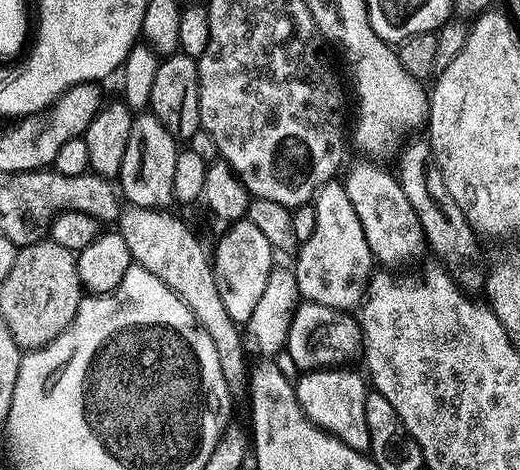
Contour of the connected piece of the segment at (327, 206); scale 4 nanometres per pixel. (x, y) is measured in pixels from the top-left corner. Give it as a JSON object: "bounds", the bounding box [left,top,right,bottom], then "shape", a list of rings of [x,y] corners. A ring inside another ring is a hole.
{"bounds":[295,181,375,311],"shape":[[[330,181],[323,184],[315,196],[315,233],[300,244],[296,252],[297,265],[295,272],[298,281],[300,298],[307,303],[327,305],[331,309],[349,311],[356,308],[364,300],[369,290],[369,280],[375,271],[375,260],[367,245],[367,237],[363,237],[363,225],[359,225],[359,217],[355,217],[355,205],[347,197],[344,182]]]}

